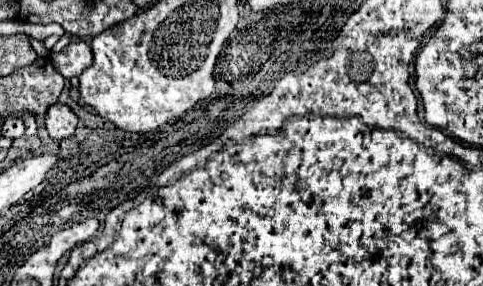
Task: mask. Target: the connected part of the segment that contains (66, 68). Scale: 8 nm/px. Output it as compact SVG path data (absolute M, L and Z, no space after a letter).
M85 40L69 44L59 54L51 54L51 62L53 62L53 66L57 66L61 76L79 77L86 68L93 64L91 44Z

